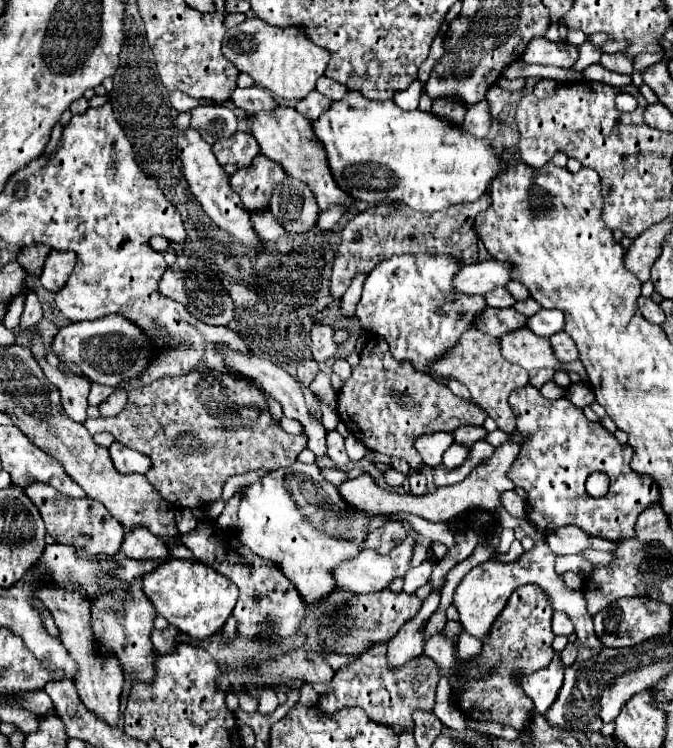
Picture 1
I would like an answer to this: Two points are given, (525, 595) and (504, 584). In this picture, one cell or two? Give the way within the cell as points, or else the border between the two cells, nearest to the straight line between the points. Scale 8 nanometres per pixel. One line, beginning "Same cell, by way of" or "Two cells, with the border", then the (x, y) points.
Two cells, with the border (500, 613), (509, 602), (510, 596), (520, 586), (525, 585), (539, 586), (543, 595), (547, 596), (547, 601), (551, 602), (551, 607)

